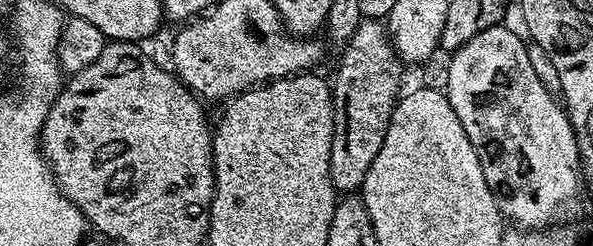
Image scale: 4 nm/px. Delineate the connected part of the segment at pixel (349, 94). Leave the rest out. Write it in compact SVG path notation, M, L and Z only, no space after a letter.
M362 19L342 52L332 83L334 134L329 172L338 193L353 194L362 189L370 165L384 146L385 132L401 92L402 65L384 23L378 19Z

